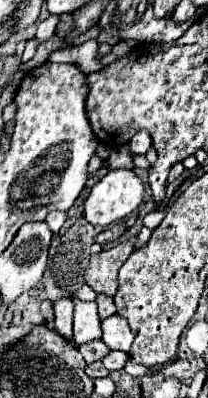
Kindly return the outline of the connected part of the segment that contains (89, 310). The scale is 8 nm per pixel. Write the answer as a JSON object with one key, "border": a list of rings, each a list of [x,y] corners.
{"border":[[[76,302],[74,306],[74,342],[84,344],[102,338],[96,302]]]}

